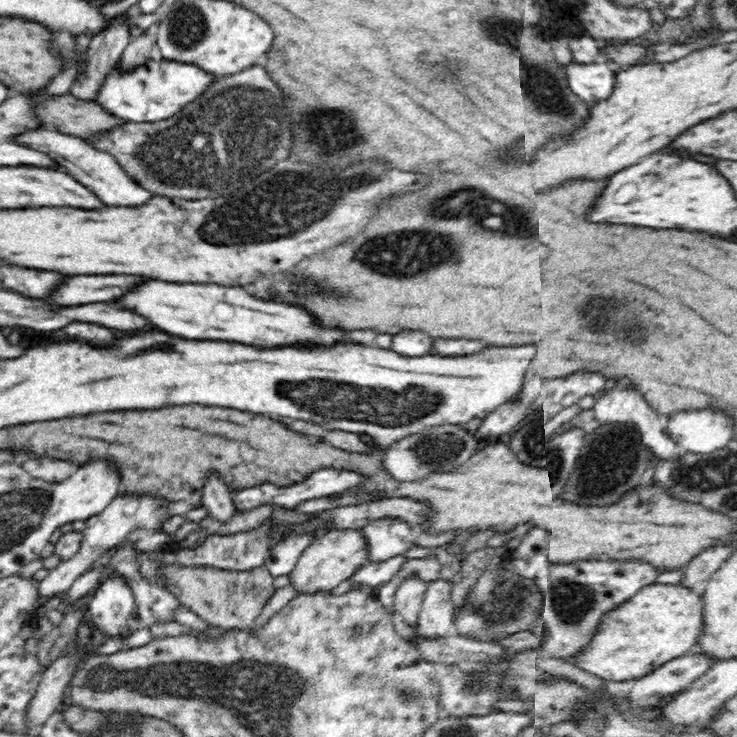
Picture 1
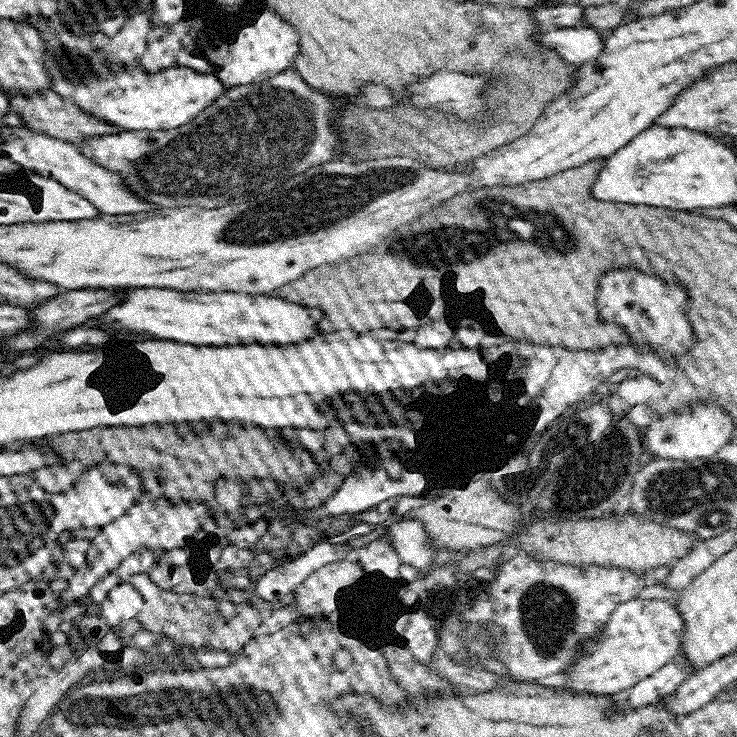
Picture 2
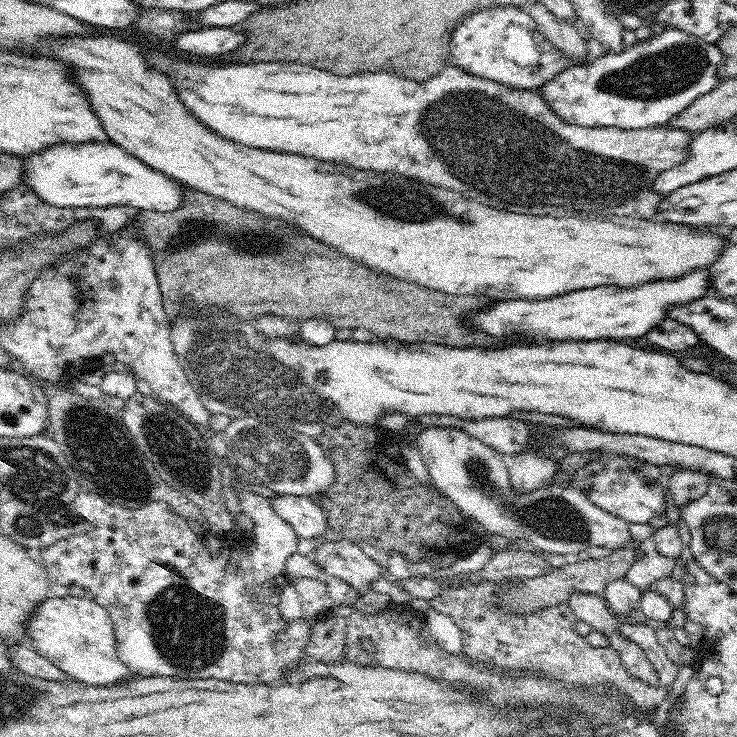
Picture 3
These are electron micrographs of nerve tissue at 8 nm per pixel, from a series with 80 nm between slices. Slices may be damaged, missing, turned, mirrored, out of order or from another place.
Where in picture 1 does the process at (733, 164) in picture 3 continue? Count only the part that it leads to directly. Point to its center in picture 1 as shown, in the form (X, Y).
(101, 175)

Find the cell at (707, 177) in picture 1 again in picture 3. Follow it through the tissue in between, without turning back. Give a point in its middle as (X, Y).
(72, 175)

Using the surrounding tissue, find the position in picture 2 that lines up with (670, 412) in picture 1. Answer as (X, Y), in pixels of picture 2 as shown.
(660, 421)

